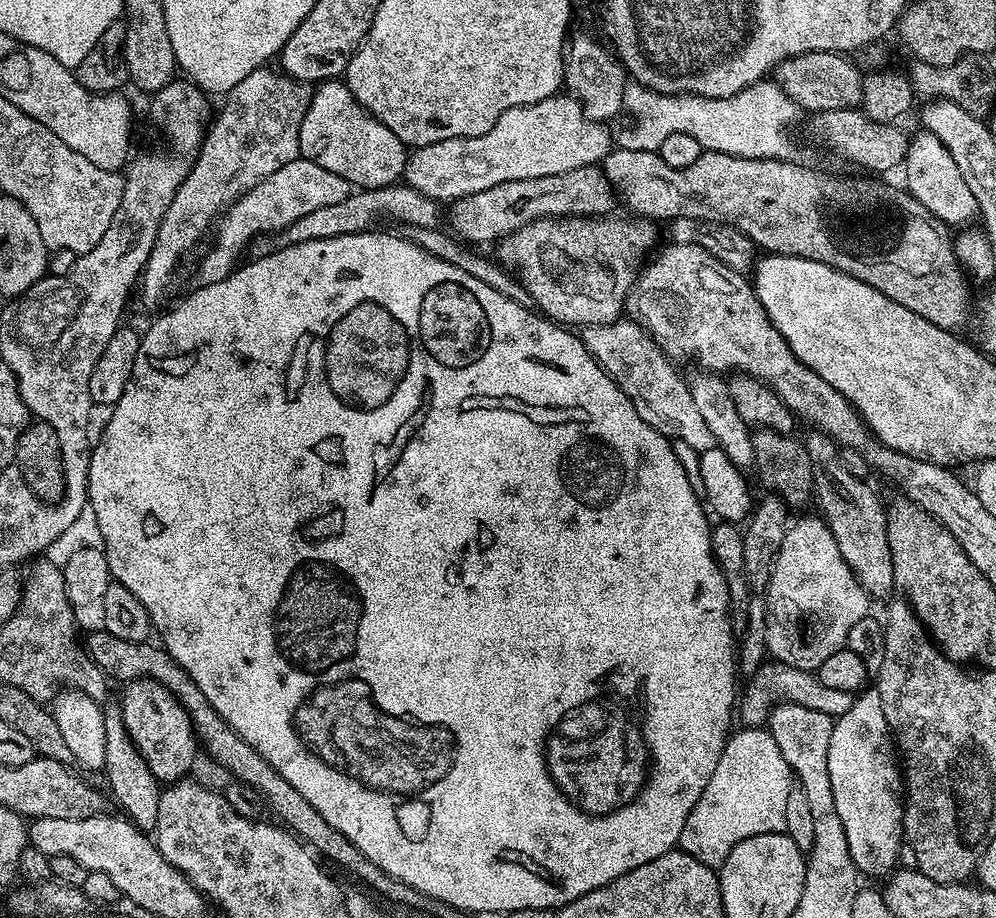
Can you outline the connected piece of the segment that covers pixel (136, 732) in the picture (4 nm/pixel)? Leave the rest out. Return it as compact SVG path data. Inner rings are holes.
M141 678L123 685L124 697L118 711L126 726L126 734L150 768L150 774L161 782L175 782L191 773L194 754L198 750L196 732L186 710L157 680Z

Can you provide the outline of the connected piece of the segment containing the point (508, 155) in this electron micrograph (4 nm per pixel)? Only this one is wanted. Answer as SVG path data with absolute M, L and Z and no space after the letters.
M557 94L542 102L534 102L526 106L518 106L506 110L486 130L486 134L478 134L474 138L446 138L442 142L434 142L430 146L415 149L409 155L408 164L404 167L403 183L414 190L426 194L437 202L451 202L462 196L478 194L482 190L490 190L490 186L498 186L498 182L510 182L522 178L546 178L550 174L566 174L566 170L578 170L582 166L599 165L614 147L614 136L607 132L605 125L599 120L591 120L584 112L583 106L571 94Z

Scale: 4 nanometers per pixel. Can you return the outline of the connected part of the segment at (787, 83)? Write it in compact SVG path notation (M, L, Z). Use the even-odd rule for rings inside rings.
M810 51L792 56L776 68L774 80L799 109L813 113L843 108L859 109L864 98L865 77L851 64L847 55L838 52Z

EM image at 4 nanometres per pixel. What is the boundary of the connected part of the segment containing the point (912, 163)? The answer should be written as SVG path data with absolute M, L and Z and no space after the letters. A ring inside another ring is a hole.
M923 130L917 132L916 137L911 137L906 163L902 168L905 178L908 179L906 190L944 224L971 225L978 216L976 199L974 194L970 194L970 186L966 186L966 178L962 178L954 158L950 158L950 150L946 150L946 146L942 146L942 142L934 138L934 134Z

